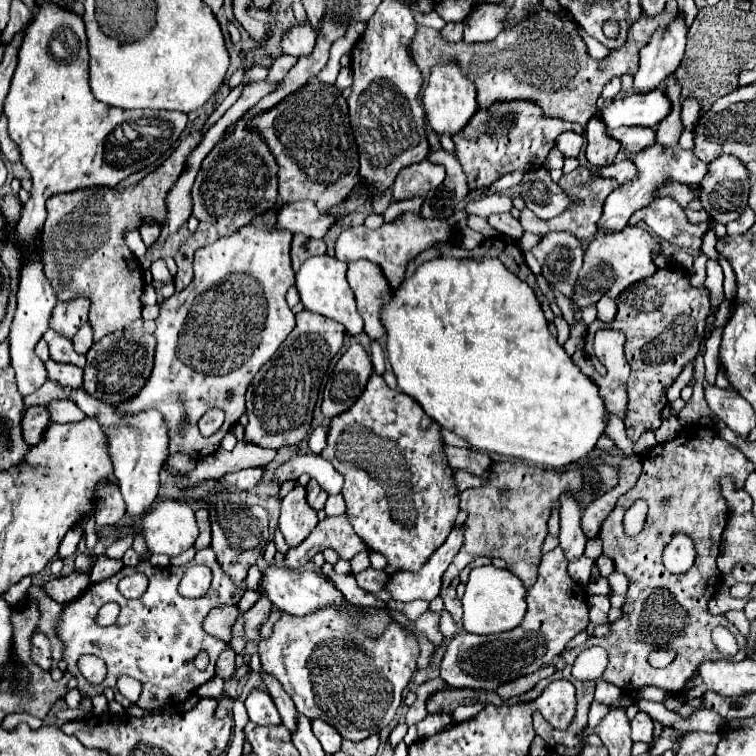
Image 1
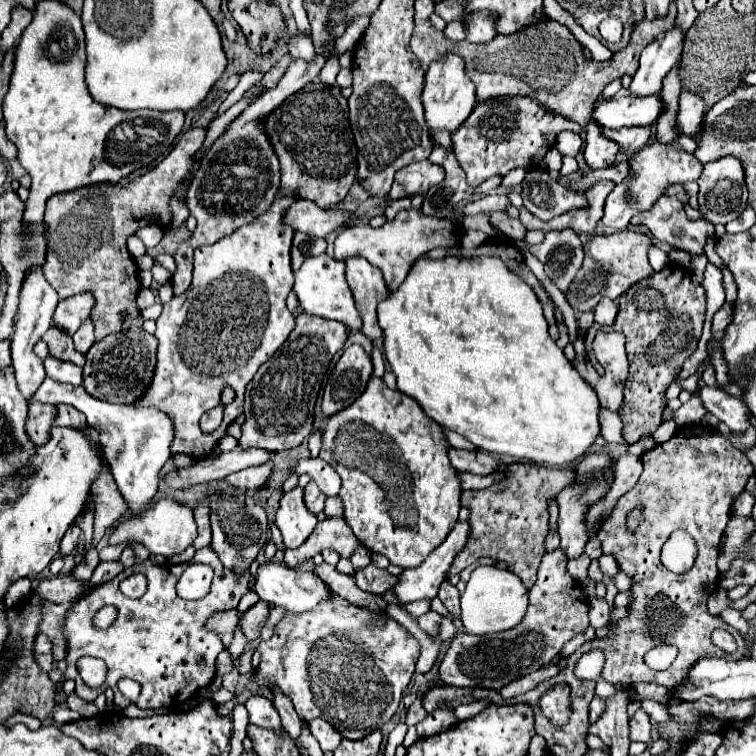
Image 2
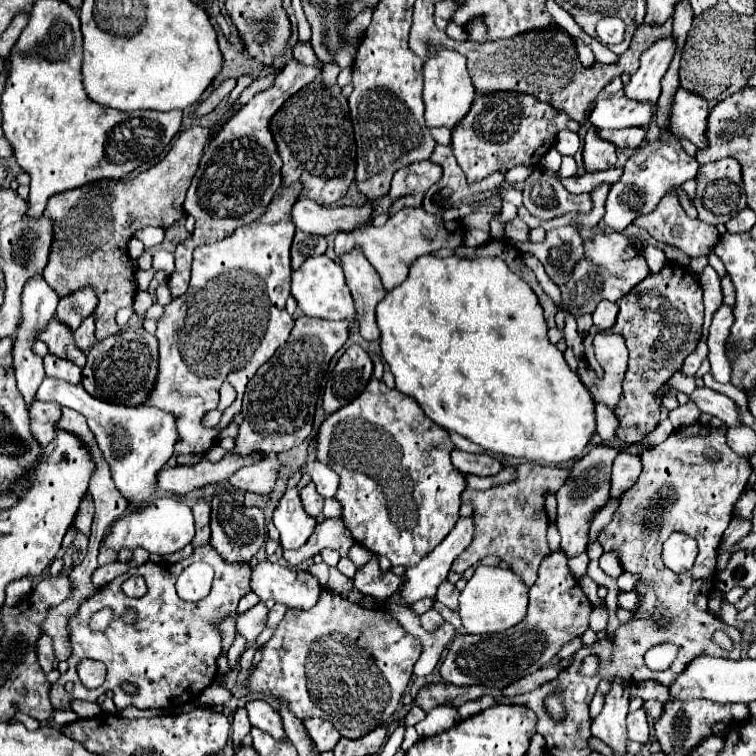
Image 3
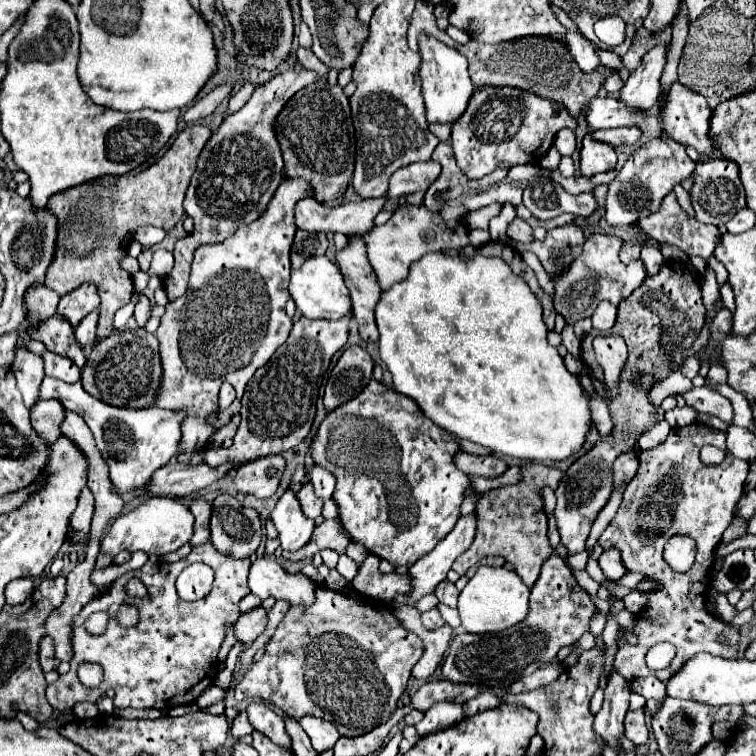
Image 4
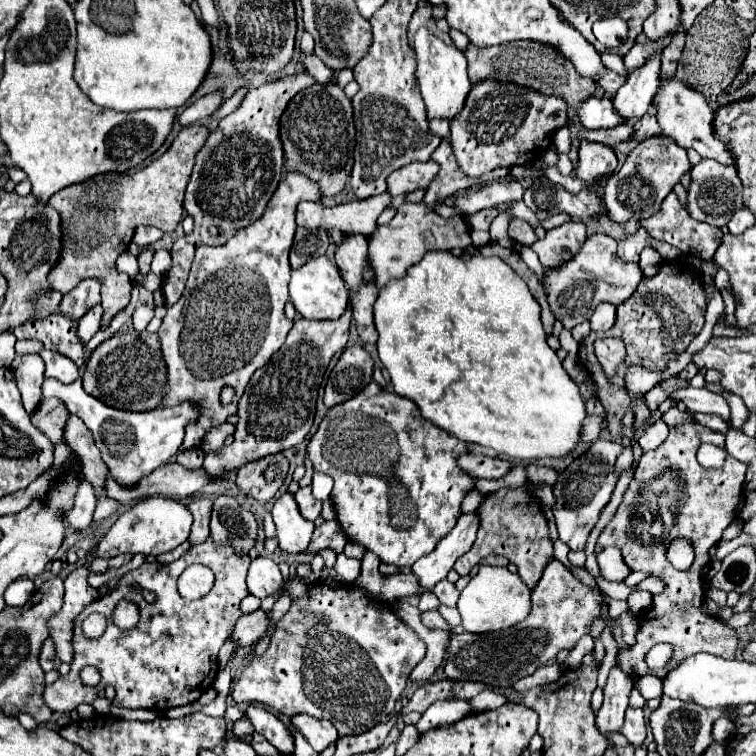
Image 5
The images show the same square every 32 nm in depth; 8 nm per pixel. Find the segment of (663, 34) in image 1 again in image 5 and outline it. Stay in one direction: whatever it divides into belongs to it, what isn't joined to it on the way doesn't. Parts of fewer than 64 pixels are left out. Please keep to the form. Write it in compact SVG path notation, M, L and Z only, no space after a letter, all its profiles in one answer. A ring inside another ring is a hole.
M654 52L644 66L630 72L626 84L614 96L614 108L620 116L634 120L644 116L652 108L652 100L660 86L660 62L662 52Z

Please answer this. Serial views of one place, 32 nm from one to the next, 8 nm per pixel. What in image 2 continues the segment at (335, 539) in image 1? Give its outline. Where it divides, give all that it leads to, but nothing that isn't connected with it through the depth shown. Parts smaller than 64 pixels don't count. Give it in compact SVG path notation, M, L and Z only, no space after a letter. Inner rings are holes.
M344 516L326 518L326 520L318 522L314 532L308 536L308 540L300 548L284 552L284 562L290 568L298 568L300 564L312 560L312 556L316 556L318 552L322 552L326 548L336 550L342 558L350 558L354 554L354 550L362 548L360 540L356 540L356 536L352 536L352 528L348 528Z

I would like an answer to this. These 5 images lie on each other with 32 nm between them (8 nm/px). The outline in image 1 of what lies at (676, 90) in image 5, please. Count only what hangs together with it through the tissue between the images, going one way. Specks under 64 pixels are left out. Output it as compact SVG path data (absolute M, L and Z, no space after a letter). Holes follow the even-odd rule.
M688 98L682 106L682 124L686 130L694 130L694 124L698 122L698 112L700 112L698 100Z

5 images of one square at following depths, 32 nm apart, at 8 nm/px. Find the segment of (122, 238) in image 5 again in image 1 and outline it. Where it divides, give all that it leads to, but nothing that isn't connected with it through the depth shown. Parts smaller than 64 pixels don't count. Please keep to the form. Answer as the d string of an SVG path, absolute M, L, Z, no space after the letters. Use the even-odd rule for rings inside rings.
M200 132L186 134L180 140L180 146L174 150L174 154L152 174L142 178L136 186L132 188L84 188L68 194L56 194L48 198L46 210L48 218L42 228L42 260L44 260L44 272L46 278L50 280L58 302L64 300L74 300L76 296L88 296L90 298L90 326L94 330L94 342L98 342L102 336L122 330L128 324L140 320L142 312L142 294L144 294L144 270L138 266L138 260L134 254L126 248L122 240L122 230L124 228L134 228L142 226L148 222L160 222L166 218L166 204L164 198L180 172L184 170L184 160L186 156L200 144Z

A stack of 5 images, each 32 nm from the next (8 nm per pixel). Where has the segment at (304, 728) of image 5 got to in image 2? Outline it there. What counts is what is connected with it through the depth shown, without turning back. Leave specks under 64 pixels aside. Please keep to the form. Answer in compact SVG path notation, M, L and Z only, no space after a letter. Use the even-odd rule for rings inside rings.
M314 718L308 722L310 732L316 736L316 740L320 742L320 748L324 752L334 752L342 740L342 736L336 732L336 728L332 728L332 724L328 724L326 720Z

